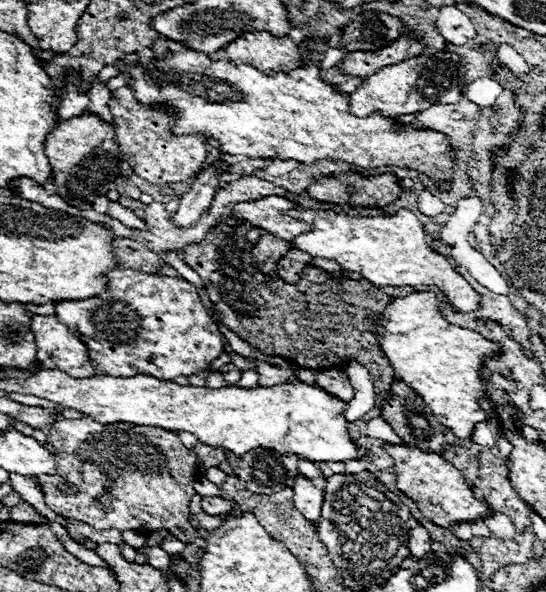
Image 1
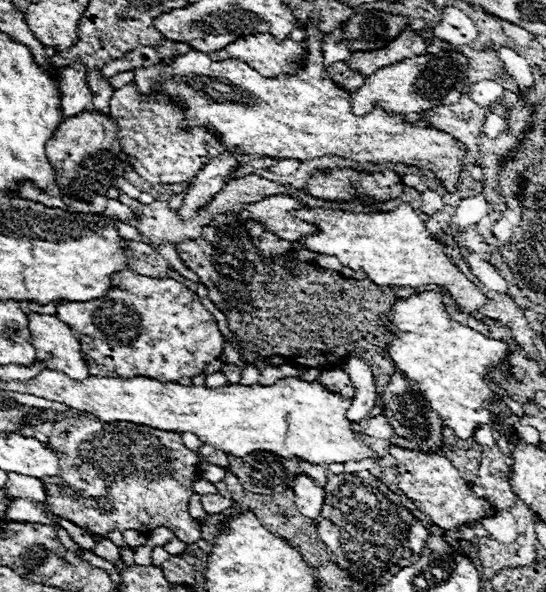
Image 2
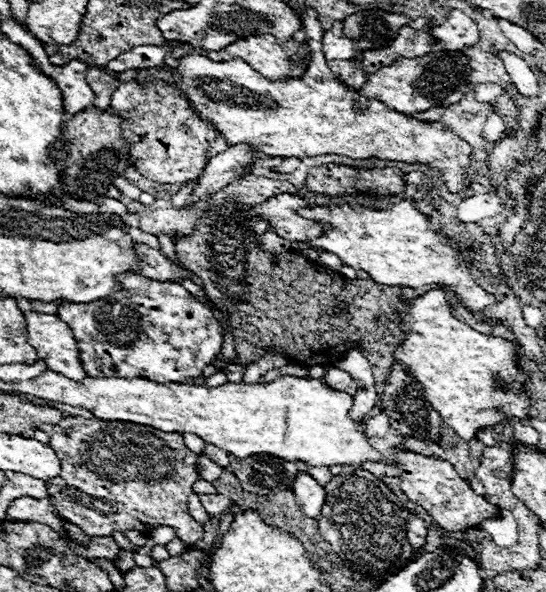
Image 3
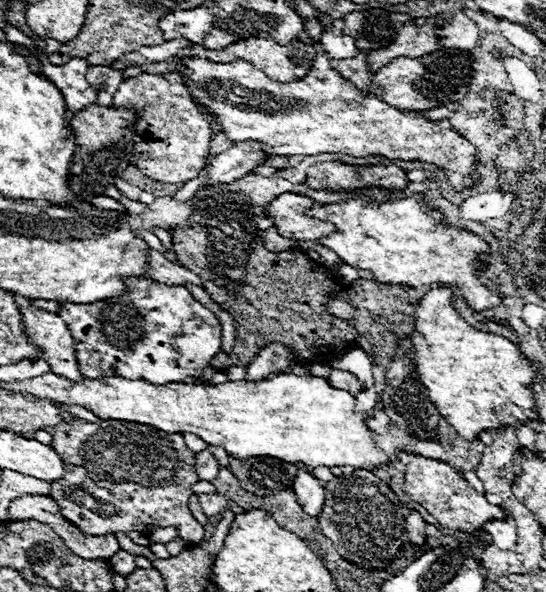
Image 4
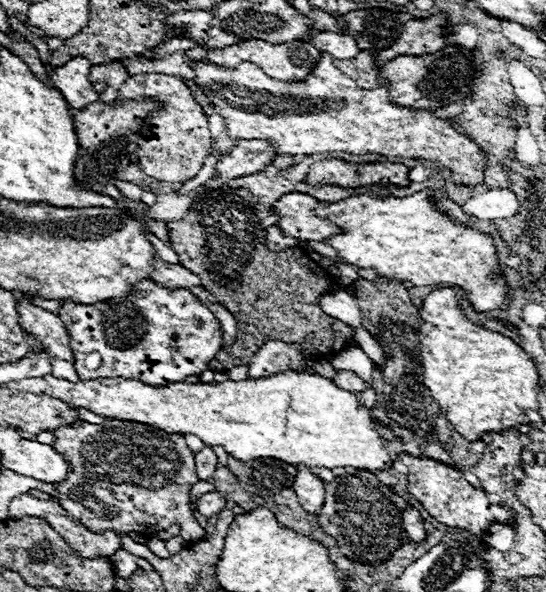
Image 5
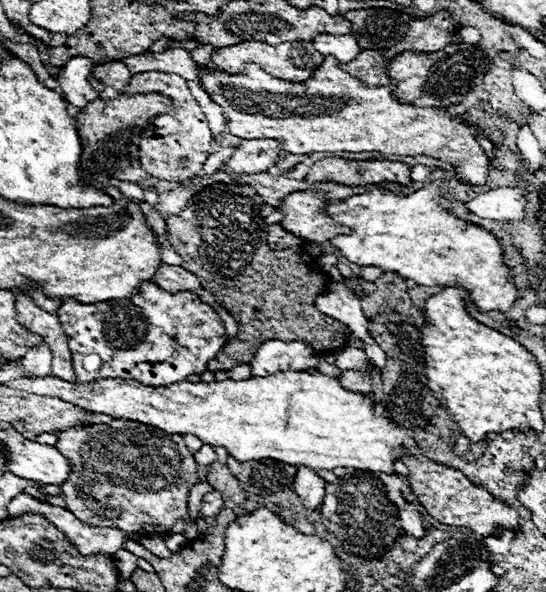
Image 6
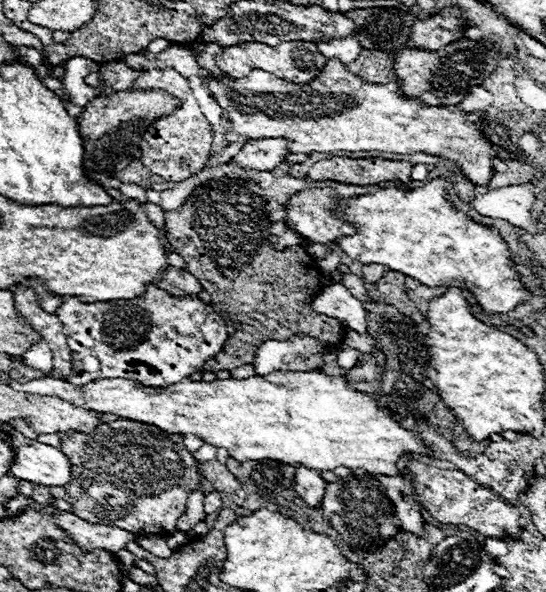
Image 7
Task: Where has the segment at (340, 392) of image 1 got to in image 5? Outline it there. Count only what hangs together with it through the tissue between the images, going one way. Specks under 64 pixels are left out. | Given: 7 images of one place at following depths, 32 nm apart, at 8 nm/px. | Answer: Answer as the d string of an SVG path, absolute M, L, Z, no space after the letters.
M338 372L334 376L334 382L340 386L340 388L346 388L346 390L352 390L356 392L358 388L358 376L354 372Z

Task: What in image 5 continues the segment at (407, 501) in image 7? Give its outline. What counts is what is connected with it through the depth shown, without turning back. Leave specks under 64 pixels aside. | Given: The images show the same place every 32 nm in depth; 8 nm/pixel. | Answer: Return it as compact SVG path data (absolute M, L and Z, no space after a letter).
M406 506L402 512L402 528L406 530L406 534L420 542L426 538L426 530L424 530L424 520L420 516L420 512L414 506Z

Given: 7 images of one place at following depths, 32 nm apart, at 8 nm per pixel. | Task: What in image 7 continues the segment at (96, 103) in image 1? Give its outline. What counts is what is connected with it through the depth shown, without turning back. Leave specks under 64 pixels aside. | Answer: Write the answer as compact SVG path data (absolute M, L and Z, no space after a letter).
M106 62L100 76L104 80L104 92L116 92L132 86L136 82L136 76L146 70L132 70L124 62Z

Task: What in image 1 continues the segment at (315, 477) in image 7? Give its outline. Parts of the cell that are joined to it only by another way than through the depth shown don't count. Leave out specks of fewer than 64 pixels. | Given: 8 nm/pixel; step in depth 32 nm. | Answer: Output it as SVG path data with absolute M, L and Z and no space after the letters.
M296 476L294 478L294 506L298 512L304 514L304 518L318 522L320 518L320 508L324 502L324 492L316 488L306 476Z

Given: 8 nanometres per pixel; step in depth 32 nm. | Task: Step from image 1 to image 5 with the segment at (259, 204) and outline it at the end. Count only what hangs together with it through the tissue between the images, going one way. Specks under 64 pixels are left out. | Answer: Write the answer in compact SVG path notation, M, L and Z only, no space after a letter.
M292 192L282 196L274 204L274 212L280 214L278 226L284 234L294 236L298 240L316 240L324 242L326 238L334 234L342 234L342 228L334 226L334 222L326 218L318 218L314 210L320 206L320 200L316 200L310 194Z

